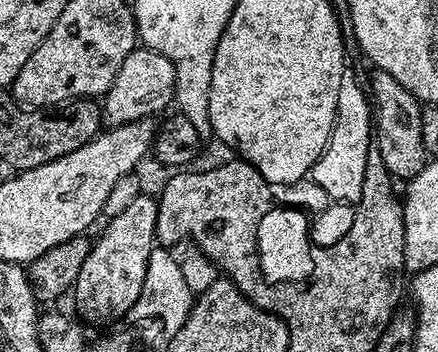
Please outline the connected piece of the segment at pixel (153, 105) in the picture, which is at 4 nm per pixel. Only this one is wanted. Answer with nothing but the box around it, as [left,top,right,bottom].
[103,46,177,124]

